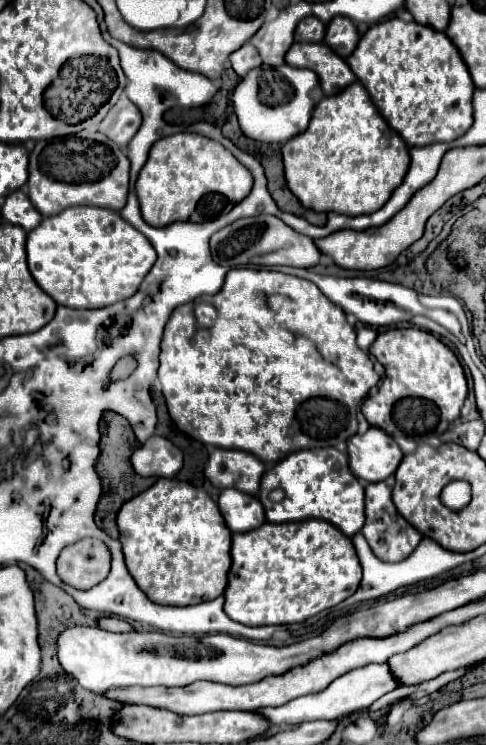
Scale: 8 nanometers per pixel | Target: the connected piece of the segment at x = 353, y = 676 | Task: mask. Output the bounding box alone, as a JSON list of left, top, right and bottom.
[258,664,402,726]

